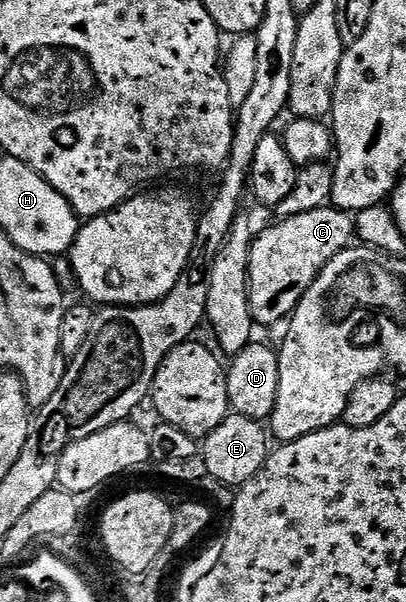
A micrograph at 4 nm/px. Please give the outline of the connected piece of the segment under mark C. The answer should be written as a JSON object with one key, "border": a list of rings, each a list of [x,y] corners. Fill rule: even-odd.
{"border":[[[332,206],[307,210],[307,214],[286,216],[276,221],[269,232],[258,231],[253,238],[249,263],[249,301],[251,314],[258,325],[288,321],[299,306],[311,282],[335,254],[350,247],[355,240],[355,220],[350,213]],[[293,248],[293,256],[289,256]]]}

